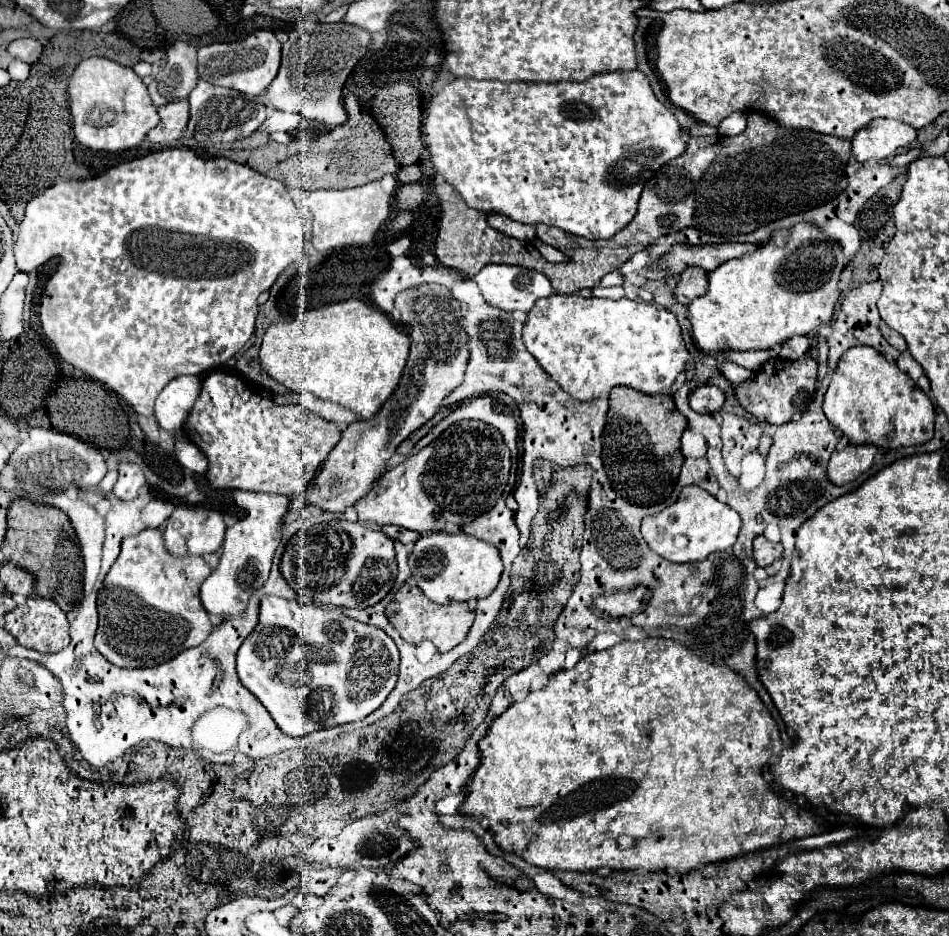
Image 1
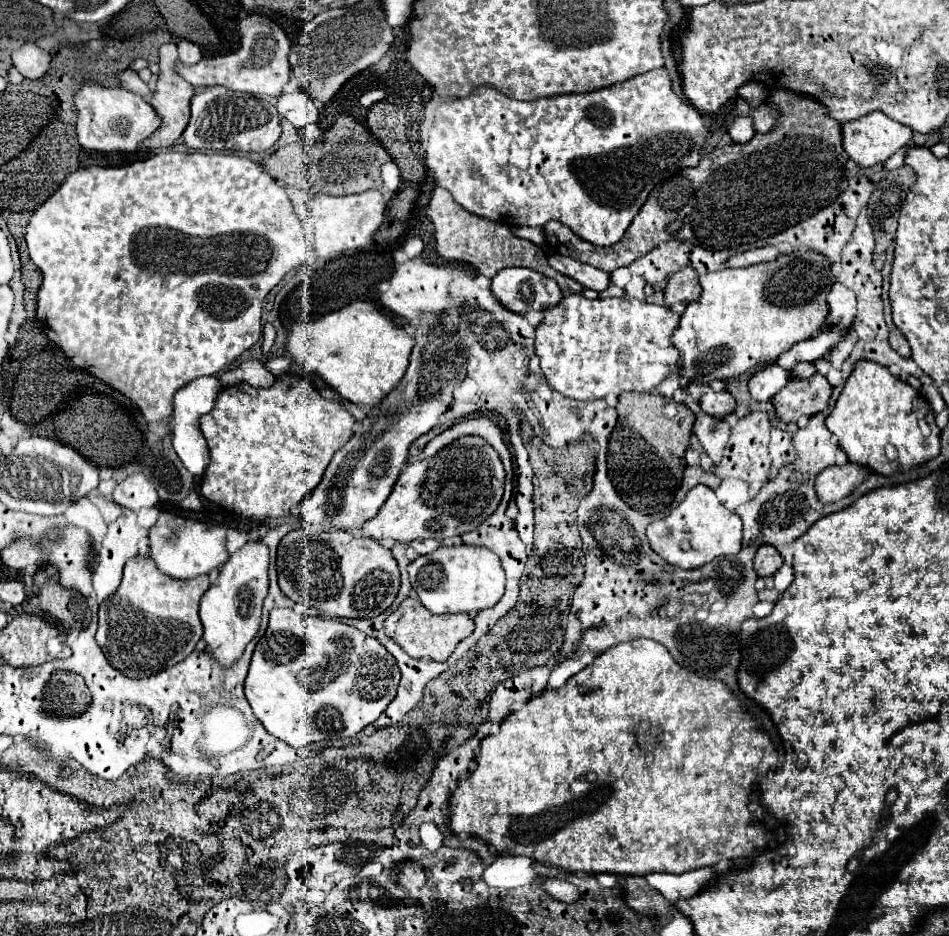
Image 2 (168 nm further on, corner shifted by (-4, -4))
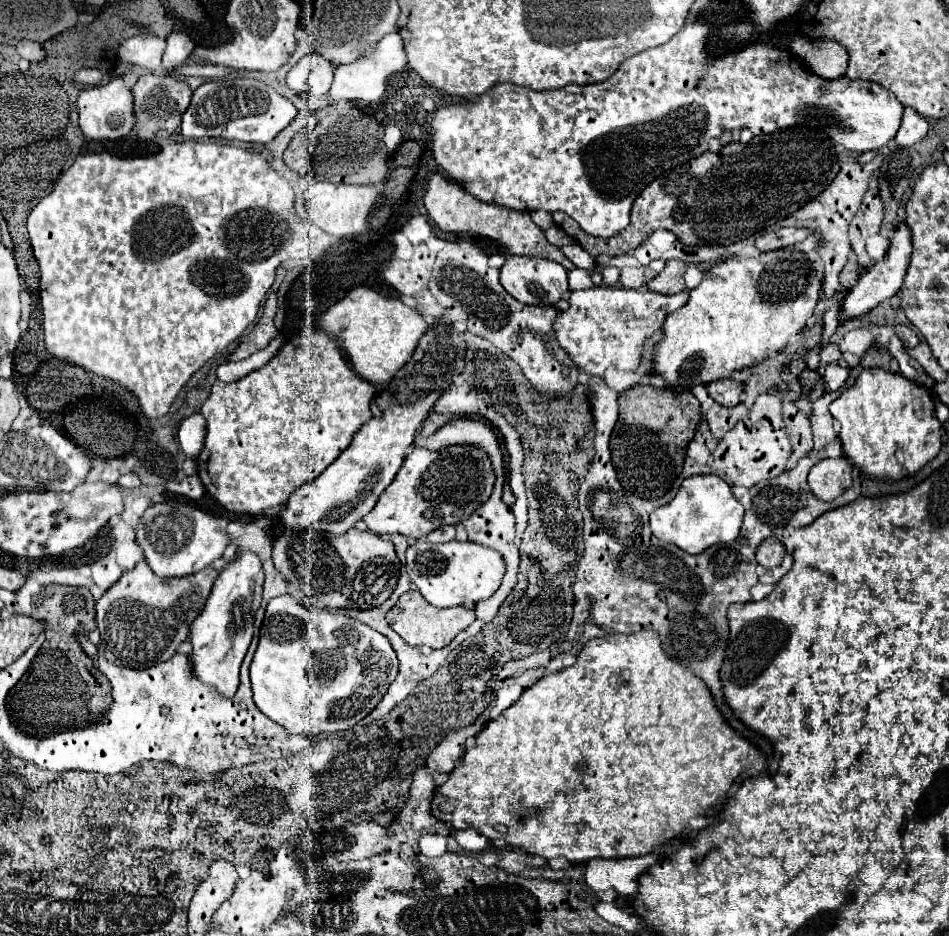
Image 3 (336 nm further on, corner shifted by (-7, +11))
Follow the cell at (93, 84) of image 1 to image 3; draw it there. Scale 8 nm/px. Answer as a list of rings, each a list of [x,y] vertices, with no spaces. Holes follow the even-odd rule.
[[[116,78],[104,86],[84,88],[76,104],[78,104],[78,114],[80,114],[80,120],[78,120],[80,130],[90,140],[118,140],[118,138],[124,138],[134,126],[132,94],[122,78]]]

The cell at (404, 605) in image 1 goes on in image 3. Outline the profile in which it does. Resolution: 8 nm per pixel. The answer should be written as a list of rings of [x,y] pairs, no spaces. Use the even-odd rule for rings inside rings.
[[[408,590],[406,594],[400,596],[396,606],[386,614],[388,626],[398,632],[410,646],[430,646],[430,648],[444,648],[448,642],[454,640],[456,634],[460,634],[468,624],[474,620],[474,610],[466,606],[456,606],[456,608],[434,608],[428,604],[416,590]]]

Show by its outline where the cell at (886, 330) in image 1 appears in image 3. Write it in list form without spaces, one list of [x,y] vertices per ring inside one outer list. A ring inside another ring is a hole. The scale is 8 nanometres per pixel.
[[[896,326],[894,332],[896,332],[898,338],[904,342],[906,348],[914,348],[914,346],[918,346],[918,342],[920,342],[918,334],[916,334],[910,326]]]

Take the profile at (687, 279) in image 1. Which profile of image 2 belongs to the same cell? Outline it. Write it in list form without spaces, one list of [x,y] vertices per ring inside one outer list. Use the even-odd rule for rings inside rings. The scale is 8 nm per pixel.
[[[685,267],[677,271],[665,289],[665,303],[671,307],[675,303],[691,303],[701,295],[701,285],[699,285],[699,275],[693,267]]]

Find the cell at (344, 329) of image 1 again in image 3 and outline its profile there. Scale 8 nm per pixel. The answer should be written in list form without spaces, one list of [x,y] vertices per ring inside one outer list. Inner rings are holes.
[[[356,286],[320,318],[320,330],[334,336],[346,350],[358,376],[372,384],[386,384],[412,358],[418,340],[428,330],[424,318],[398,298],[384,298],[368,286]]]

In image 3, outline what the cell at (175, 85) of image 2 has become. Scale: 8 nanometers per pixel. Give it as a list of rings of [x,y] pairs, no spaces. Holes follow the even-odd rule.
[[[144,74],[132,86],[132,96],[134,96],[134,118],[136,118],[134,132],[138,134],[140,140],[154,142],[154,136],[170,138],[178,130],[182,114],[190,104],[192,90],[186,82],[176,80],[170,74]]]

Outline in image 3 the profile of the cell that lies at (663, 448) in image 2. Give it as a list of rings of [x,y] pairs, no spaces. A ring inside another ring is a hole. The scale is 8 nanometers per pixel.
[[[638,384],[620,394],[620,414],[610,440],[612,464],[620,484],[630,492],[638,488],[640,498],[664,496],[682,472],[684,460],[680,460],[680,456],[686,456],[686,446],[694,438],[700,418],[700,402],[688,390],[678,392]]]

